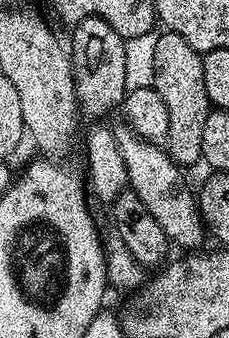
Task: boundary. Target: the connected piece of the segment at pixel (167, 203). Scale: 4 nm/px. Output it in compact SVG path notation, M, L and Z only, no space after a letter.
M128 126L114 127L113 137L117 139L119 154L123 154L123 166L127 166L127 188L137 195L139 202L147 206L147 211L159 226L163 226L163 234L181 250L197 250L202 247L203 221L201 210L197 207L194 189L189 189L187 181L181 177L182 169L169 157L168 152L160 144L147 142L133 133Z

